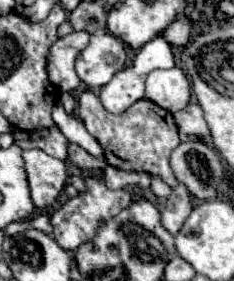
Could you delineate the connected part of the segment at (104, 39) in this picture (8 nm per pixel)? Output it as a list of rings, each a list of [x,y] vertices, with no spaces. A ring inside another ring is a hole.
[[[94,33],[86,49],[76,57],[76,73],[90,87],[98,89],[106,85],[120,69],[124,69],[126,51],[124,43],[112,33]]]

